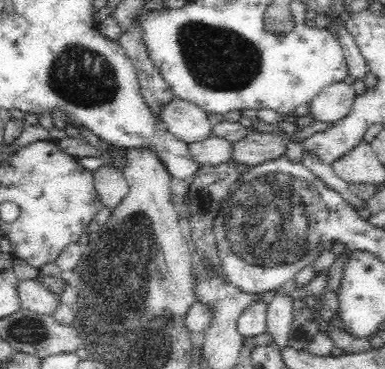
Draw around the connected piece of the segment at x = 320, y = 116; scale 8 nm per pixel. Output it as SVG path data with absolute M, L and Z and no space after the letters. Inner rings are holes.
M345 82L331 83L324 87L310 101L310 115L315 121L323 121L333 124L347 117L355 101L355 90L353 85Z

